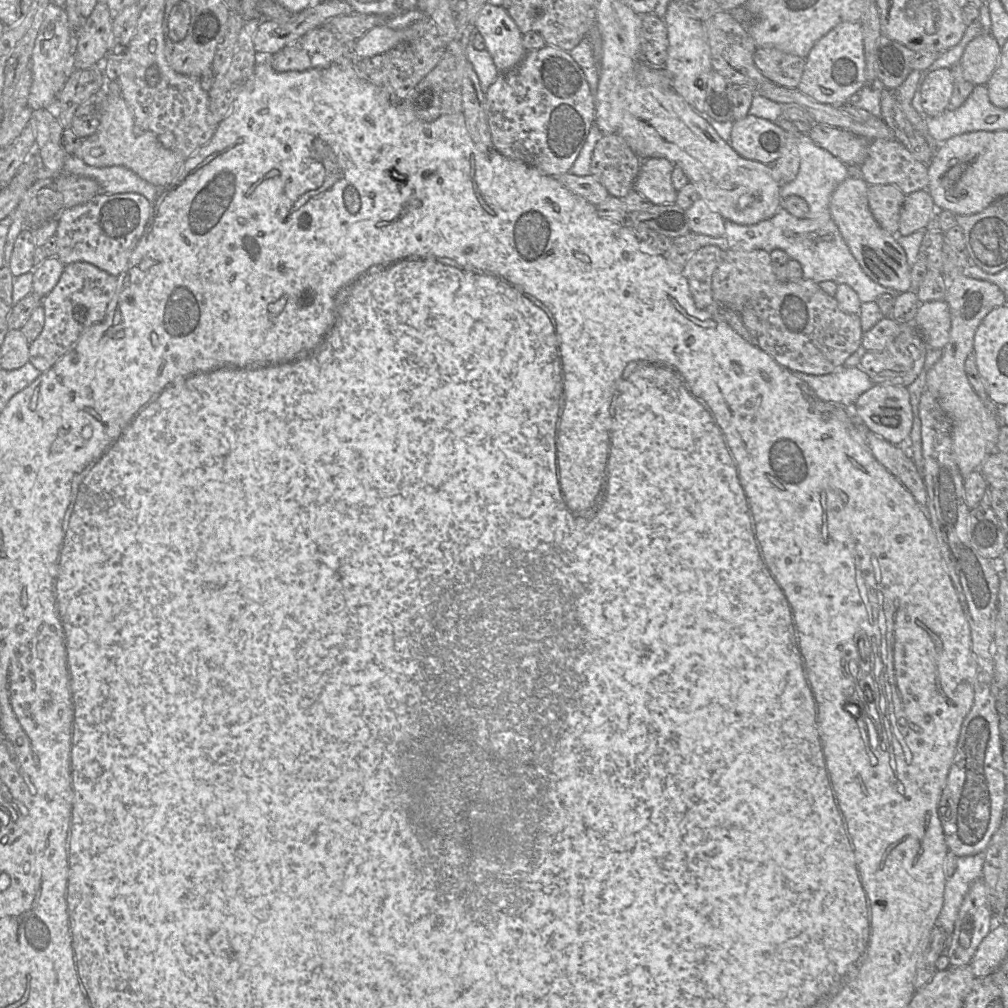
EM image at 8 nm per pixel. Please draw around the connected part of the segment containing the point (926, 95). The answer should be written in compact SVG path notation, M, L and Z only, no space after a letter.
M942 68L929 72L923 79L920 93L924 112L931 117L947 110L953 92L950 69Z

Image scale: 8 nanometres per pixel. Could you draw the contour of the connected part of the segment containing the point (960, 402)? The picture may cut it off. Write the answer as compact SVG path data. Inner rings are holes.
M944 276L945 301L950 313L949 339L940 359L928 370L926 390L936 399L951 422L952 448L963 478L973 471L980 471L987 457L996 450L1001 422L991 413L973 390L965 372L965 361L973 353L974 336L985 316L1005 303L1001 289L990 282L967 277Z

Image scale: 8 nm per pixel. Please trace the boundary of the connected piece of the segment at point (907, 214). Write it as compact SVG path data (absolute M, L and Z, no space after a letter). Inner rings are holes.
M927 190L906 195L900 212L898 233L908 236L915 231L926 229L937 209L939 208Z

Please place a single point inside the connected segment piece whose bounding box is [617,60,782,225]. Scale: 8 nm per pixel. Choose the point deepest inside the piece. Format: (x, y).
(656, 122)

